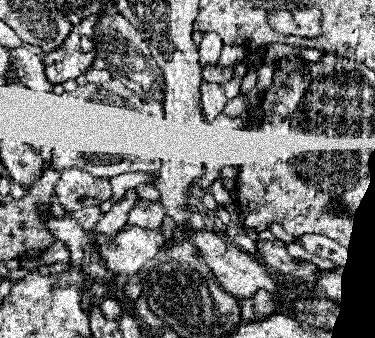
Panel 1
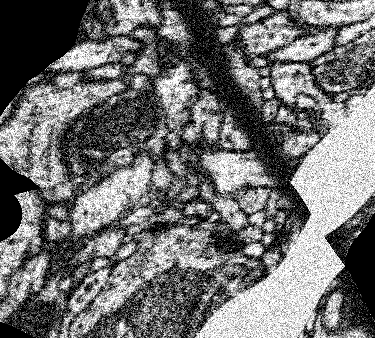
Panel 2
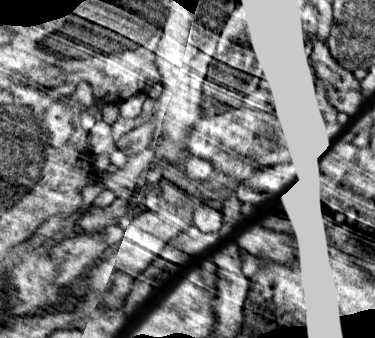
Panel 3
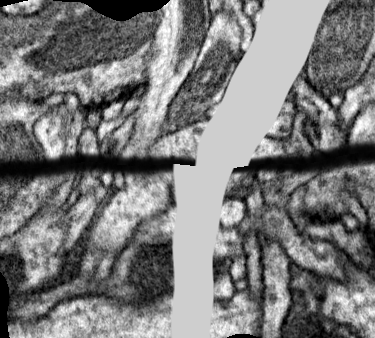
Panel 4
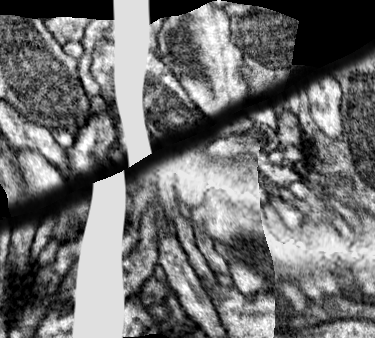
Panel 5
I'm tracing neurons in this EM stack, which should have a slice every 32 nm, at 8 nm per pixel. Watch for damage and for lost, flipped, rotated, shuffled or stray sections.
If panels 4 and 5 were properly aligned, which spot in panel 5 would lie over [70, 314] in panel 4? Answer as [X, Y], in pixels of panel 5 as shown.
[363, 334]

